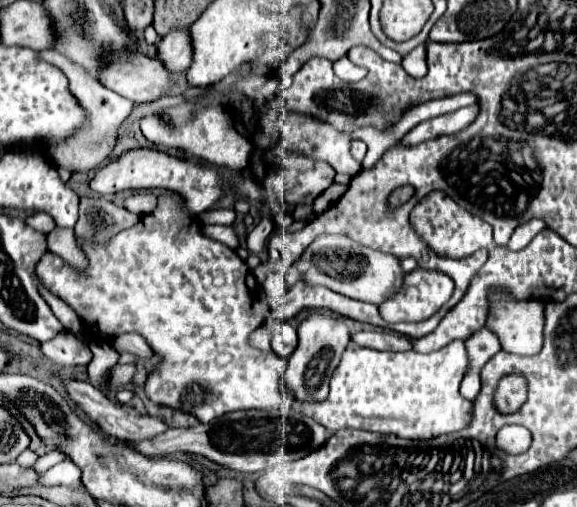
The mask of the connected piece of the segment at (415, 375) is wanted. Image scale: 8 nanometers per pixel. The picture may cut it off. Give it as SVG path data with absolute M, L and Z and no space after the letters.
M454 340L446 348L432 354L418 354L414 350L408 352L390 352L390 350L372 350L356 344L348 344L342 360L330 380L330 394L326 400L302 402L300 412L322 424L328 432L336 432L340 428L358 428L370 430L376 434L392 434L406 440L430 440L442 434L458 432L470 426L472 420L472 402L462 398L458 388L468 372L470 358L464 346L464 340Z

